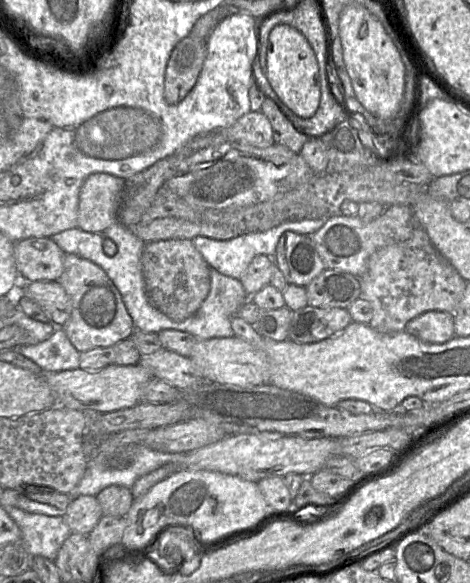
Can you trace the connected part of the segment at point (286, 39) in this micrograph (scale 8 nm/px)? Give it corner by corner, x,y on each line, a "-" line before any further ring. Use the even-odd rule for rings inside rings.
276,25
268,39
266,74
279,99
297,116
307,119
314,116
320,103
320,77
316,55
306,37
296,28

